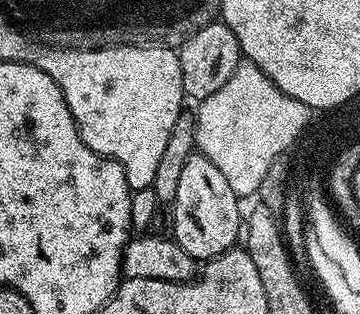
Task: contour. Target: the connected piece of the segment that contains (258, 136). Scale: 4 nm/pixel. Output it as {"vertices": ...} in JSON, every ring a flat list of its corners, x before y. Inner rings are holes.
{"vertices":[[245,60,217,92,201,99,197,106,195,147,220,168,228,188,242,200,258,194,258,182,268,172,271,158,286,147,307,120,307,106,280,92,257,64]]}

